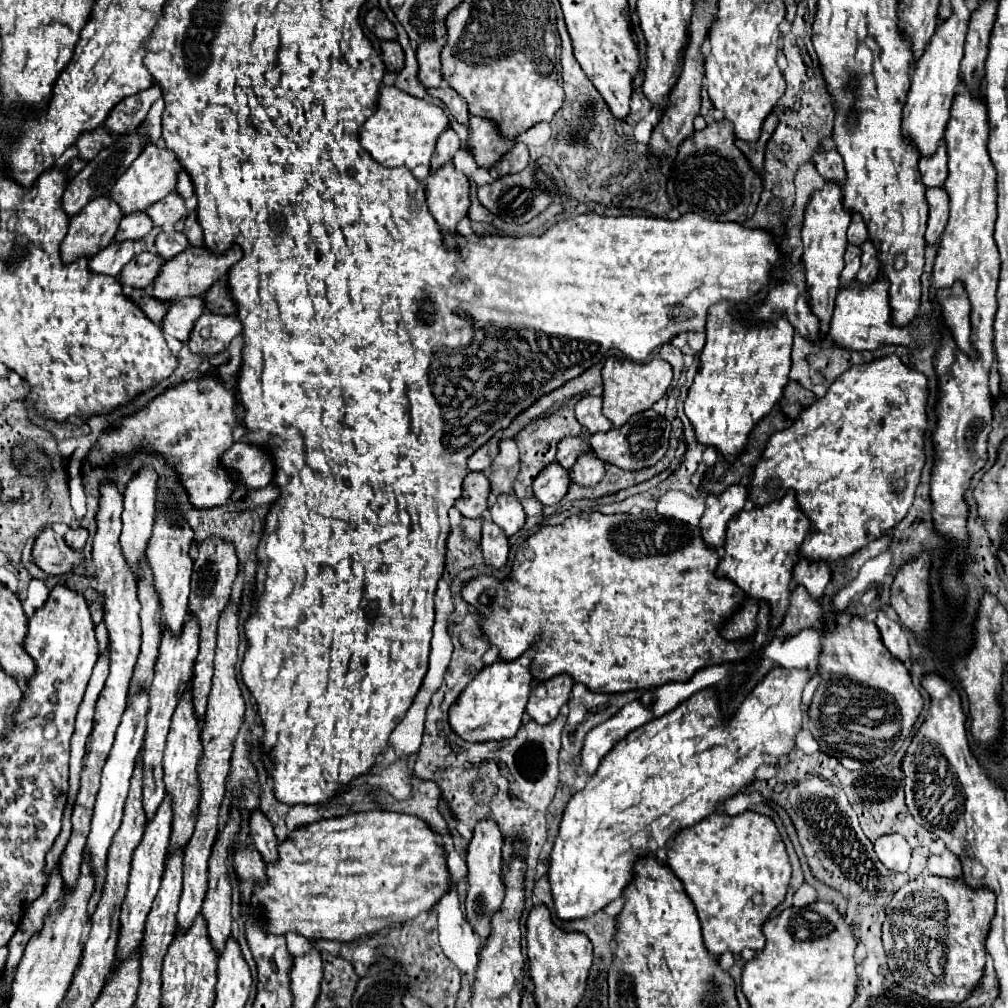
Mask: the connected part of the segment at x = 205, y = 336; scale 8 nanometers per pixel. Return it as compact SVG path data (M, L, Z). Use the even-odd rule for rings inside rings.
M203 313L189 337L189 347L193 353L213 355L225 351L233 337L241 333L241 321L237 315L217 315L217 313Z

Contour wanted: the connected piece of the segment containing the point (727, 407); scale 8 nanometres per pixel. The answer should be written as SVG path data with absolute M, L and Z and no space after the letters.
M727 303L711 307L711 315L707 315L707 343L699 357L701 365L685 399L685 415L689 417L701 445L715 447L723 459L735 459L745 449L749 433L781 401L783 387L789 383L793 335L795 331L787 319L771 319L767 327L743 327L739 319L731 319Z

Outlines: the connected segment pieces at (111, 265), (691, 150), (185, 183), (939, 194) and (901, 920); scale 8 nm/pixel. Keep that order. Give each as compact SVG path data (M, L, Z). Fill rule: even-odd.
M113 241L105 249L101 249L97 255L89 259L89 267L95 273L105 273L119 277L121 269L135 257L135 241Z
M771 113L763 123L761 137L753 143L735 139L731 121L727 121L727 119L713 121L705 129L695 131L689 139L685 139L681 143L679 157L675 157L671 163L669 183L667 183L667 197L669 197L671 205L679 213L691 211L691 213L701 215L703 219L745 223L753 215L759 195L763 191L763 179L759 175L763 171L763 153L765 153L765 145L769 141L769 137L773 135L777 123L779 123L777 115Z
M181 171L181 173L179 173L179 179L177 179L177 193L179 193L181 197L185 197L185 199L195 193L195 189L193 189L193 185L191 185L191 177L187 175L187 171Z
M929 187L927 203L929 203L929 221L927 221L925 241L937 243L949 221L949 195L943 187Z
M947 849L941 855L931 855L927 867L933 875L923 873L909 881L887 905L883 947L891 971L897 971L895 959L899 959L897 983L903 983L903 987L933 1003L961 1003L973 993L985 969L985 939L995 917L995 895L985 887L975 891L965 885L961 879L961 863Z

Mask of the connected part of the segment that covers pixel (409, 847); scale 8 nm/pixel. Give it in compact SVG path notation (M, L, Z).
M381 809L321 819L295 829L287 841L279 845L277 863L267 865L267 877L265 887L255 887L251 903L263 907L259 919L265 919L271 933L285 935L293 931L305 939L333 939L341 943L355 941L385 927L403 925L427 913L449 887L445 853L427 823L413 815Z

